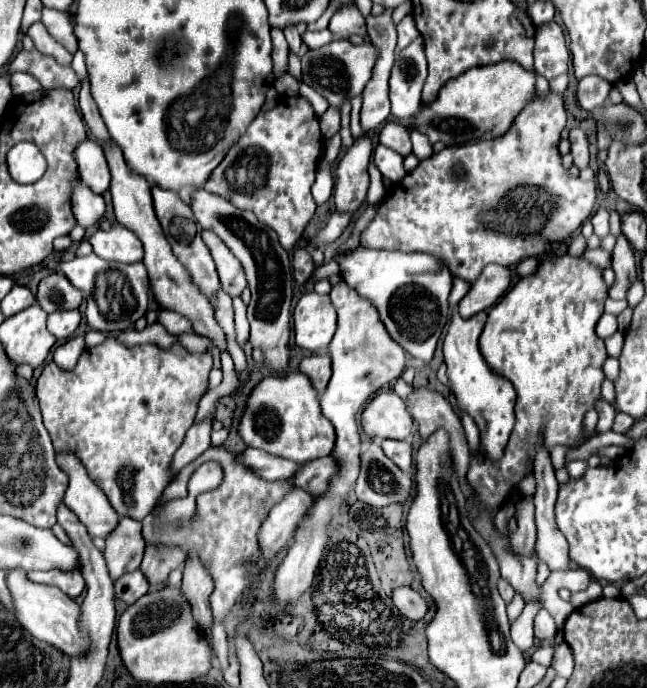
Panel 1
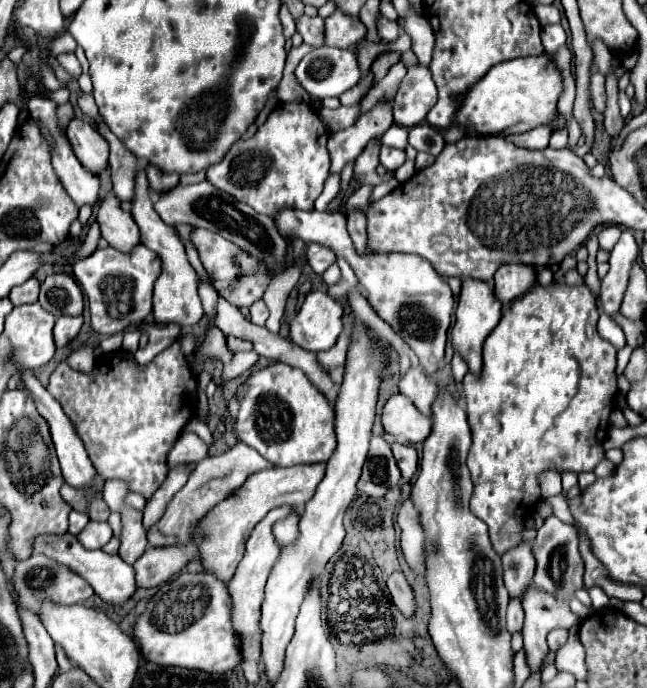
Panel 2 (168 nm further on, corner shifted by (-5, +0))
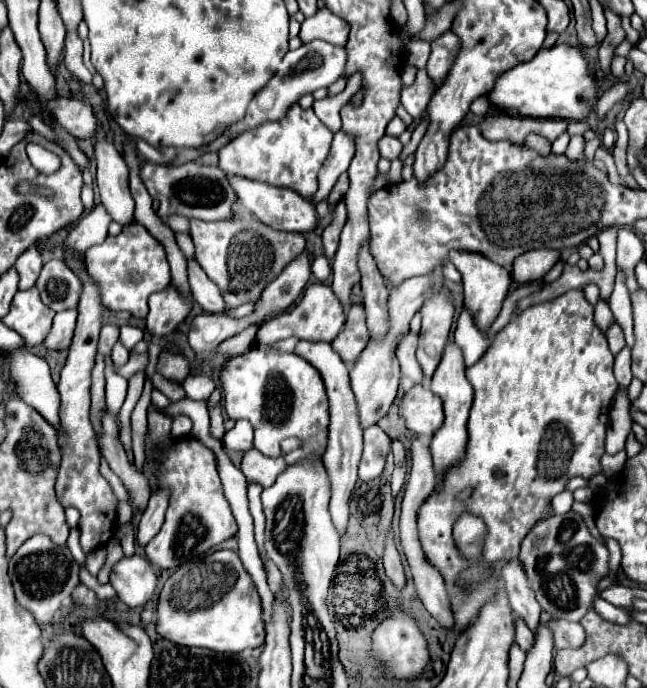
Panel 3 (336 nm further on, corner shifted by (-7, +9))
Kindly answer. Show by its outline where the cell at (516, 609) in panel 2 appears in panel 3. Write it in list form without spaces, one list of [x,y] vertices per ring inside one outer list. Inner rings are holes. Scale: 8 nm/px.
[[[515,616],[515,642],[517,642],[523,650],[527,650],[529,644],[533,642],[533,632],[531,632],[531,628],[529,628],[529,626],[525,624],[525,620],[519,618],[519,616]]]

